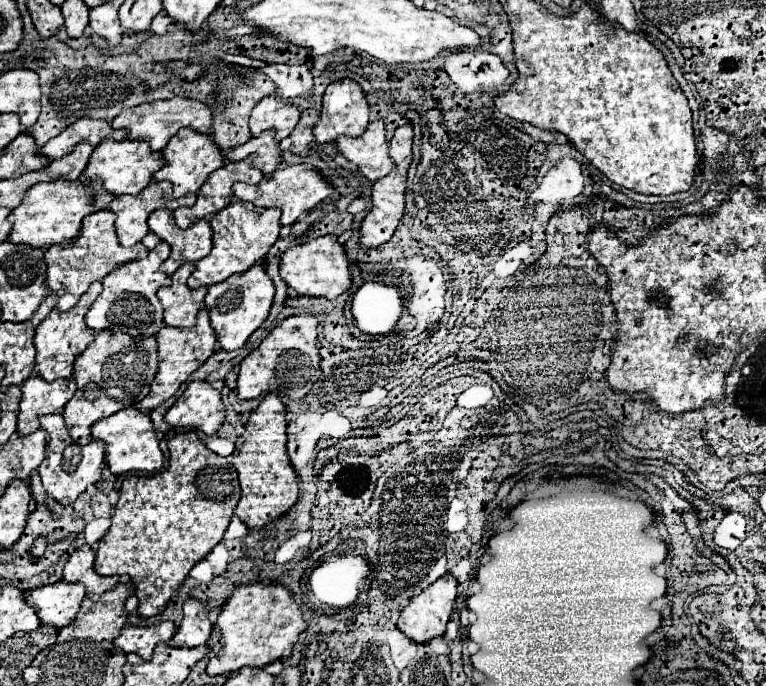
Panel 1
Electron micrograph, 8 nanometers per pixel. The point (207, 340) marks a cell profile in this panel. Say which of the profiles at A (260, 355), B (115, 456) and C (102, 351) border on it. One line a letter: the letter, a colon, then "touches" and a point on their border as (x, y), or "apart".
A: apart
B: touches (142, 409)
C: touches (157, 369)

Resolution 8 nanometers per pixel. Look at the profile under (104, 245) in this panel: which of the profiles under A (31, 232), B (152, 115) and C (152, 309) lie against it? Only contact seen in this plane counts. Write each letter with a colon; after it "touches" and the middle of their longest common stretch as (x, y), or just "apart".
A: touches (79, 230)
B: apart
C: touches (120, 265)

